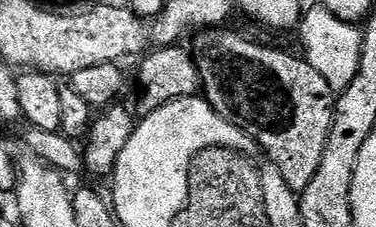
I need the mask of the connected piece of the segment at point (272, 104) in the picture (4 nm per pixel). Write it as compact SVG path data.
M213 28L195 35L194 50L197 55L204 54L204 59L199 59L198 65L200 68L200 85L202 87L203 97L207 98L212 107L218 111L223 118L228 122L233 122L242 132L250 135L260 149L268 155L268 158L278 168L278 172L282 176L282 180L286 180L286 184L294 192L303 192L310 184L310 180L314 180L314 172L318 172L318 168L322 164L322 152L326 148L326 140L330 136L330 128L332 127L332 112L336 108L336 98L330 84L326 84L326 80L322 80L322 76L314 68L310 68L310 64L305 62L303 57L296 56L291 58L288 54L283 54L280 50L271 50L268 46L263 46L260 42L251 42L248 38L243 38L240 34L235 34L229 28Z

